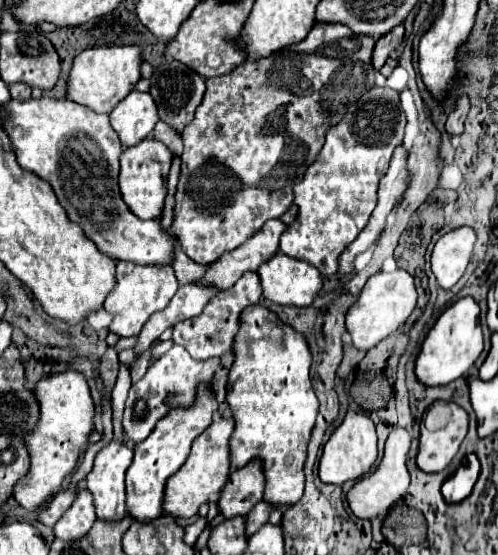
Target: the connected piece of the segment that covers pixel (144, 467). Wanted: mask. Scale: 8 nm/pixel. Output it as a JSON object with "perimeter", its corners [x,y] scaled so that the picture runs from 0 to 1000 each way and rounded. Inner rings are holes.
{"perimeter":[[[406,694],[398,705],[398,723],[382,730],[382,737],[345,737],[325,759],[313,762],[309,777],[277,802],[269,802],[269,831],[253,849],[253,921],[273,939],[305,939],[321,932],[325,921],[325,895],[329,874],[341,856],[349,856],[373,831],[382,816],[386,795],[410,780],[422,762],[426,748],[438,741],[438,723],[430,715],[426,694]]]}

